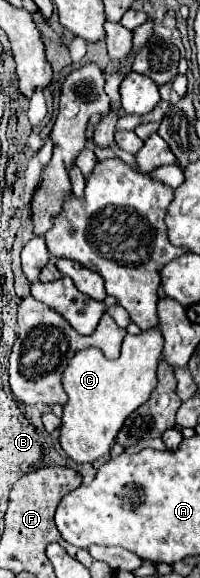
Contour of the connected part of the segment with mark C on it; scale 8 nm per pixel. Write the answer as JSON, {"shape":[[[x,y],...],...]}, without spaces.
{"shape":[[[154,327],[140,335],[126,335],[118,359],[106,359],[100,349],[84,349],[72,357],[62,375],[68,403],[60,429],[60,445],[72,461],[94,463],[102,455],[108,455],[124,419],[146,403],[156,387],[156,367],[162,347],[164,337],[160,327]]]}

